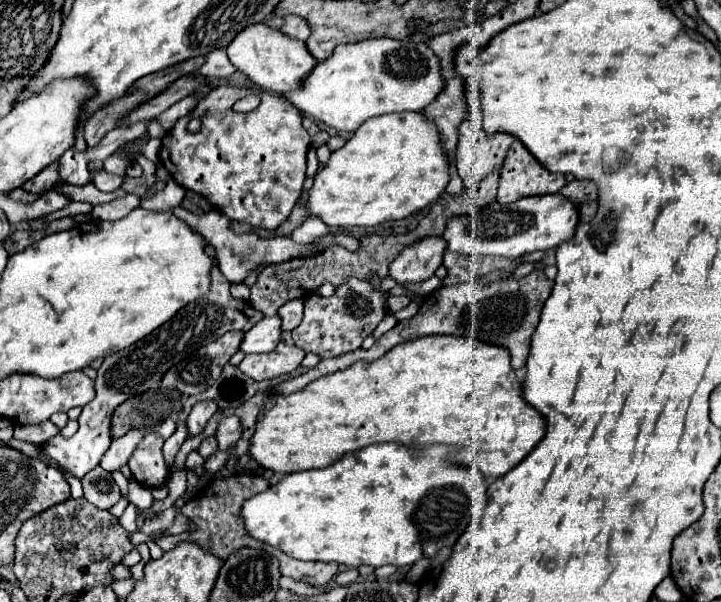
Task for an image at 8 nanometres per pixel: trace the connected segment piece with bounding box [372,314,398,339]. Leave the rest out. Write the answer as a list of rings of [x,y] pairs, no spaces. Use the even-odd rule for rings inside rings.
[[[387,314],[386,317],[379,323],[372,335],[374,336],[374,338],[378,339],[384,333],[392,329],[397,323],[398,320],[396,319],[394,314]]]

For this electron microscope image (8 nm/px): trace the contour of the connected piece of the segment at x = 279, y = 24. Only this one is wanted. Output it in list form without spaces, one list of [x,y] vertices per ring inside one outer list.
[[[272,15],[268,21],[266,21],[268,27],[272,29],[278,29],[280,33],[286,33],[288,37],[294,37],[298,41],[306,41],[308,35],[310,35],[310,27],[308,23],[298,17],[298,15],[286,15],[286,17],[276,17]]]

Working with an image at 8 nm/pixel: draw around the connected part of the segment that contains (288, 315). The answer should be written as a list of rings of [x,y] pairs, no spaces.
[[[302,297],[282,305],[282,309],[278,309],[278,315],[282,317],[282,329],[292,331],[294,327],[298,327],[302,321],[302,313],[304,313],[304,299]]]

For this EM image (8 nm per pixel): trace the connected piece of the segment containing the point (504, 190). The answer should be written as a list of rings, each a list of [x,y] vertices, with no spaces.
[[[516,139],[506,155],[500,173],[498,201],[514,203],[530,195],[558,193],[564,187],[566,179],[562,173],[554,175]]]

